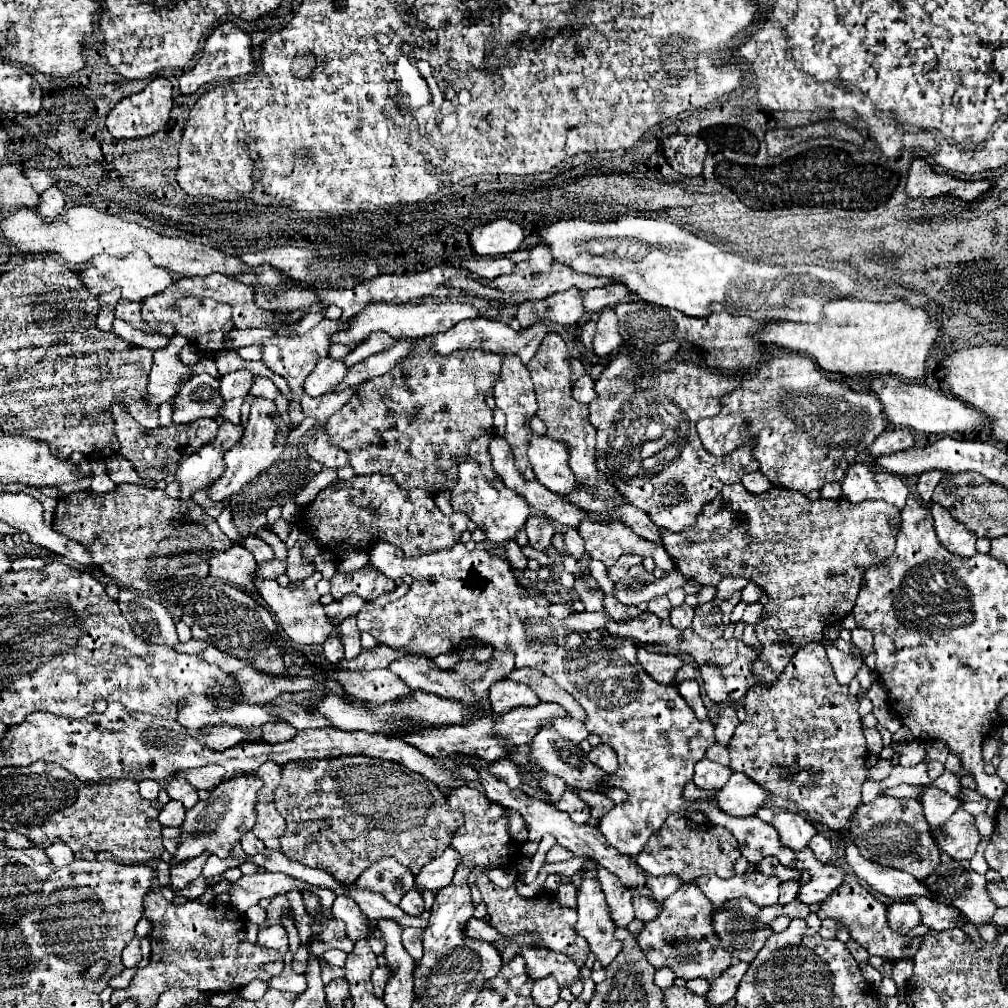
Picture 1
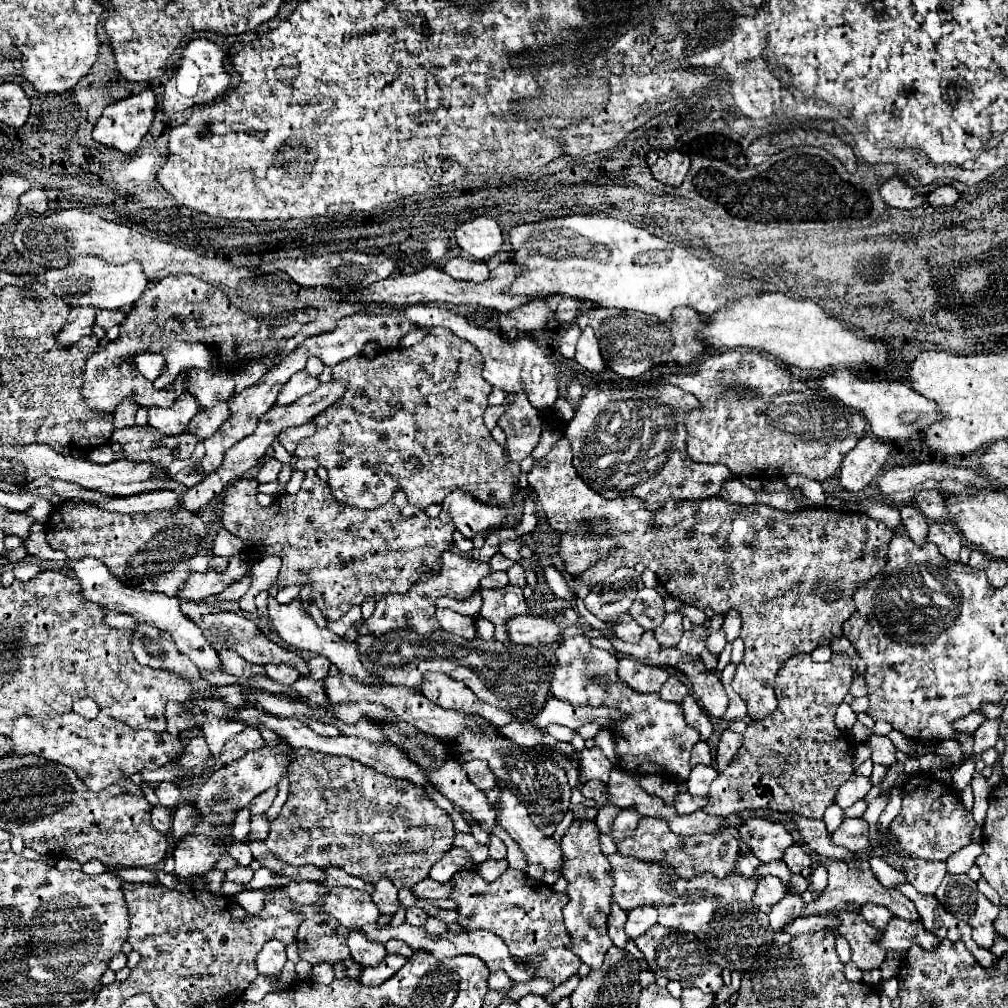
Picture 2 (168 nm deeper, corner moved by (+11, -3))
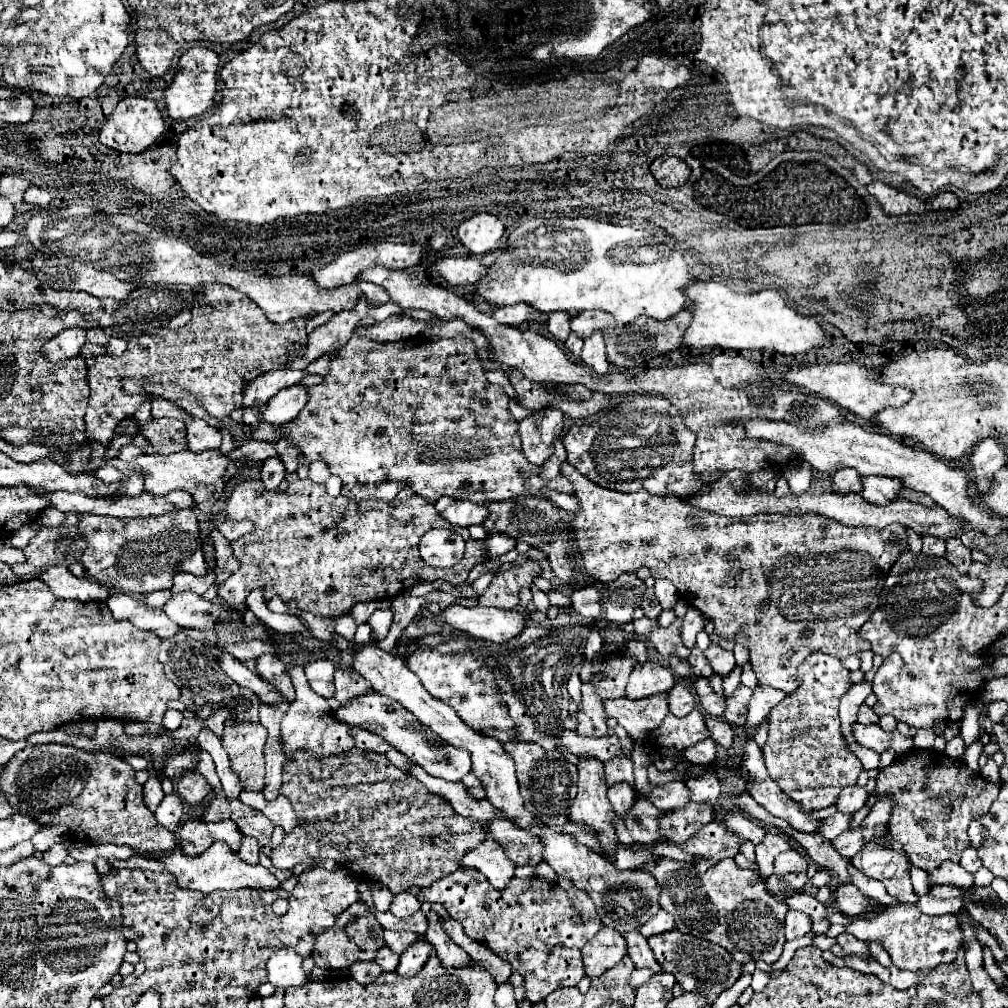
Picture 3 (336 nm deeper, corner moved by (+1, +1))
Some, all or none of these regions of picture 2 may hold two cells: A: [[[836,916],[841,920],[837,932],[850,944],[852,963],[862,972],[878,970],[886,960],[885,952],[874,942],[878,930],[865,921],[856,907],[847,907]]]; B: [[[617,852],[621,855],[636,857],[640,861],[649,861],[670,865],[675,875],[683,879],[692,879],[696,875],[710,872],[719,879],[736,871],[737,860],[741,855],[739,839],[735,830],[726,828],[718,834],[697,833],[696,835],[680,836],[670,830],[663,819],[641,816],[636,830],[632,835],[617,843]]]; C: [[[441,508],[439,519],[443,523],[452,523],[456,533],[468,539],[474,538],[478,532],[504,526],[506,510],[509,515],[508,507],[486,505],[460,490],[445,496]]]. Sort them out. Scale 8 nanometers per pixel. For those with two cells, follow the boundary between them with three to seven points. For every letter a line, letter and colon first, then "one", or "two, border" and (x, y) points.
A: one
B: one
C: one

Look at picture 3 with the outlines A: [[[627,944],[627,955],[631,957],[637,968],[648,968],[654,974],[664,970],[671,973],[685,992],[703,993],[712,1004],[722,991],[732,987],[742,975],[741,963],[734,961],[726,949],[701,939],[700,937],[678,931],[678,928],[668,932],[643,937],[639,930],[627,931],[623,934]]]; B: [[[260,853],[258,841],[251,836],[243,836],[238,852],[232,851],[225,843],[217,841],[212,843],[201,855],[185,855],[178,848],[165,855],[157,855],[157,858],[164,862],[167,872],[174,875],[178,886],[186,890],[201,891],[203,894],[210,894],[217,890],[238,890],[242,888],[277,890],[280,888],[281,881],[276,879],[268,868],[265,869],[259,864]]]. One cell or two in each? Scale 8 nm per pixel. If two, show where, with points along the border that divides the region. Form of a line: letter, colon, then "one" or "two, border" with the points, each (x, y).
A: two, border (647, 938), (649, 949), (661, 969)
B: two, border (237, 852), (249, 864), (259, 864)

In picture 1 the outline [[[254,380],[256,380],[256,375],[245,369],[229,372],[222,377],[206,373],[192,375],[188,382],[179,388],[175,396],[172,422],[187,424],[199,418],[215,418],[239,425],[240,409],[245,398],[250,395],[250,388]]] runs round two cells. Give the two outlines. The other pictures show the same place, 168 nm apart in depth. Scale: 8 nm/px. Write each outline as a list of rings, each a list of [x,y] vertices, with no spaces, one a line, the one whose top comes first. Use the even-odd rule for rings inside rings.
[[[239,369],[229,372],[221,377],[220,396],[224,405],[222,412],[219,412],[219,420],[240,424],[240,409],[245,398],[250,395],[250,388],[256,380],[256,375],[249,370]]]
[[[212,374],[192,375],[175,396],[172,422],[187,424],[199,418],[219,419],[224,405],[220,382],[221,377]]]

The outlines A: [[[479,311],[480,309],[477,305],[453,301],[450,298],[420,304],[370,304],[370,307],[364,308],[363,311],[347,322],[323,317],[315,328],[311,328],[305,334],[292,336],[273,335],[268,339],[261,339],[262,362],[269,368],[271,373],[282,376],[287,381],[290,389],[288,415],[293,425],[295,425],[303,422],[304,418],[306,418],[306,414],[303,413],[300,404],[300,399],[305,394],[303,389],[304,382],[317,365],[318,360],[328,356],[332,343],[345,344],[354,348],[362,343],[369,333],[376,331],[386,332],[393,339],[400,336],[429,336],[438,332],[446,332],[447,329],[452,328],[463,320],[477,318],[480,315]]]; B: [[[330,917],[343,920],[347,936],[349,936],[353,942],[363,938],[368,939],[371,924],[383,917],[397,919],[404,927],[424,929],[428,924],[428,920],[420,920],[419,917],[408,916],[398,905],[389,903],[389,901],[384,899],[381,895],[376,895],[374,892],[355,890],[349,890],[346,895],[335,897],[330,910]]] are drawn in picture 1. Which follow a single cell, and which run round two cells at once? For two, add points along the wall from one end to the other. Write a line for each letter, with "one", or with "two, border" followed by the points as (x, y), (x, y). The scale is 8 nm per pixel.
A: two, border (350, 321), (345, 328), (337, 331), (331, 337), (332, 342)
B: two, border (347, 893), (363, 915), (372, 922)

